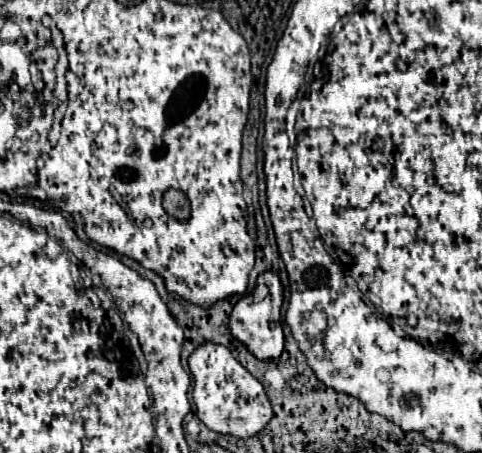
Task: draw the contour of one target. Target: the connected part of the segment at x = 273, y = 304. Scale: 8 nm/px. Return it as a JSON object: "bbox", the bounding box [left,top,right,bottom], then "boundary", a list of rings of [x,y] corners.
{"bbox":[229,271,283,359],"boundary":[[[265,271],[257,277],[263,285],[267,285],[269,295],[263,301],[255,301],[253,295],[245,295],[237,301],[231,311],[229,329],[233,337],[237,337],[257,359],[277,359],[283,351],[283,329],[281,329],[281,305],[283,305],[283,285],[273,271]]]}

